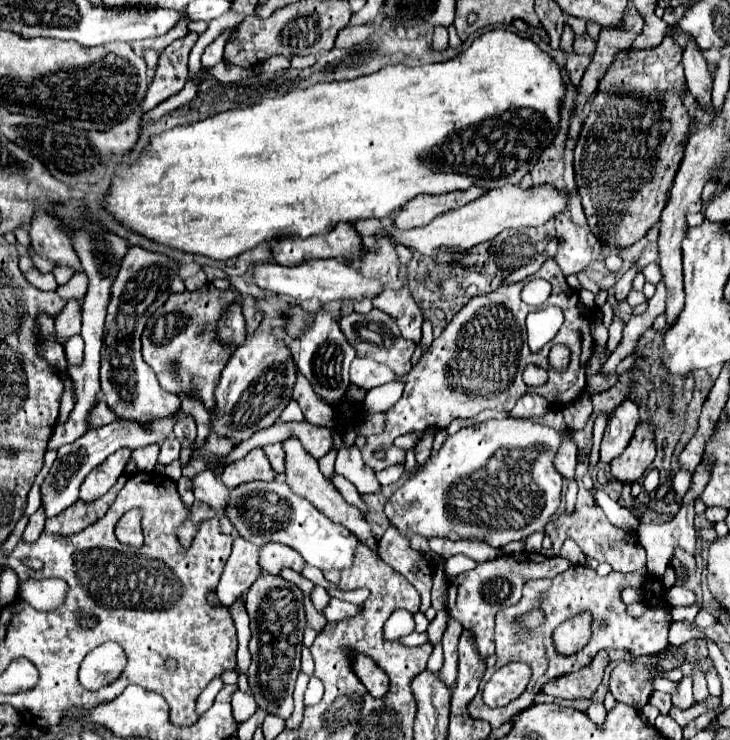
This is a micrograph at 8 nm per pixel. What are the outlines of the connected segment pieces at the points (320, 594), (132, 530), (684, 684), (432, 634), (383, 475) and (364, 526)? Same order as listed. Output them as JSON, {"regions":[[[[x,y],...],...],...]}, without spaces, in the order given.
{"regions":[[[[315,586],[313,594],[311,594],[311,602],[313,602],[313,606],[315,606],[315,610],[317,610],[319,614],[323,614],[323,610],[327,608],[327,602],[329,602],[329,600],[331,600],[331,596],[327,594],[327,590],[321,588],[321,586]]],[[[129,510],[119,522],[117,522],[117,538],[123,544],[141,546],[143,544],[143,530],[141,530],[141,510]]],[[[683,676],[677,684],[677,692],[673,694],[673,704],[679,708],[689,708],[691,702],[695,702],[693,694],[691,694],[691,678]]],[[[443,610],[443,612],[437,612],[437,616],[429,622],[427,634],[429,634],[429,642],[431,642],[433,646],[441,642],[443,634],[445,634],[445,628],[447,628],[447,620],[449,620],[449,616],[447,616],[447,612]]],[[[395,464],[395,466],[389,466],[381,472],[377,472],[377,480],[381,482],[381,486],[387,486],[387,484],[393,484],[399,480],[399,476],[403,474],[405,470],[405,464]]],[[[289,436],[289,438],[283,440],[281,444],[283,444],[283,450],[285,450],[285,476],[287,476],[287,486],[289,486],[295,494],[299,494],[299,496],[303,496],[305,500],[309,500],[309,502],[311,502],[319,512],[323,512],[327,518],[331,518],[331,520],[335,520],[337,524],[343,524],[343,526],[347,526],[351,532],[355,532],[355,536],[357,536],[361,542],[365,542],[369,548],[377,550],[377,538],[373,536],[373,532],[371,532],[369,524],[365,522],[363,514],[359,512],[359,508],[357,508],[357,506],[349,506],[349,504],[339,496],[339,492],[335,490],[335,486],[323,476],[323,472],[319,470],[317,460],[303,448],[303,444],[299,442],[299,438]]]]}

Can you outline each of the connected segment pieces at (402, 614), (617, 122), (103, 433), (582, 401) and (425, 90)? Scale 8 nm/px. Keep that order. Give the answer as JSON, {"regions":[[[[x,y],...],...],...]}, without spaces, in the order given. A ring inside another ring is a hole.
{"regions":[[[[397,610],[385,624],[385,638],[387,640],[397,640],[399,636],[405,636],[413,632],[413,614],[407,610]]],[[[666,36],[657,48],[651,50],[623,50],[615,56],[615,62],[599,82],[595,100],[591,102],[591,112],[581,128],[575,146],[575,174],[577,190],[583,198],[583,210],[593,236],[605,246],[627,248],[641,240],[651,226],[659,222],[661,210],[667,202],[667,190],[673,184],[675,172],[679,170],[679,160],[683,160],[683,148],[687,144],[687,124],[689,114],[681,102],[685,92],[683,84],[683,64],[681,46],[672,37]],[[667,118],[671,120],[671,132],[663,142],[655,142],[649,134],[651,120]]],[[[175,414],[163,419],[155,418],[154,421],[151,420],[147,424],[141,424],[137,420],[117,420],[117,422],[101,426],[101,428],[91,428],[79,440],[61,446],[47,478],[41,484],[41,506],[43,506],[45,518],[49,520],[53,516],[59,516],[63,510],[67,510],[71,504],[75,504],[77,498],[79,498],[81,484],[87,478],[87,474],[95,466],[99,466],[109,454],[113,454],[119,448],[135,450],[135,448],[141,448],[141,446],[158,443],[166,438],[173,437],[173,427],[178,418],[179,414]]],[[[579,396],[575,402],[571,402],[563,408],[565,424],[573,430],[583,430],[587,420],[591,418],[591,414],[593,414],[593,406],[587,396]]],[[[493,28],[483,32],[479,38],[473,40],[473,44],[467,50],[463,50],[461,54],[457,54],[447,62],[435,62],[425,66],[395,64],[369,76],[343,82],[315,84],[307,90],[289,92],[287,96],[275,100],[263,100],[263,104],[255,104],[251,108],[215,114],[197,124],[179,126],[163,134],[151,136],[149,146],[143,150],[141,158],[131,168],[119,166],[111,184],[111,192],[105,198],[105,208],[121,224],[129,226],[131,230],[155,242],[217,260],[229,260],[247,250],[253,250],[265,240],[285,238],[289,234],[309,238],[315,234],[329,234],[337,222],[357,222],[367,218],[391,216],[393,212],[403,208],[403,204],[421,194],[443,194],[443,192],[471,188],[475,184],[483,188],[519,184],[519,180],[537,164],[543,150],[555,140],[561,120],[561,100],[565,98],[565,94],[567,94],[567,84],[563,82],[561,68],[547,52],[543,52],[533,40],[521,38],[507,28]]]]}

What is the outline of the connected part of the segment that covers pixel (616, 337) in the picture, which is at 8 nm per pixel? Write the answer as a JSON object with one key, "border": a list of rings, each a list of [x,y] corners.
{"border":[[[615,316],[615,320],[613,320],[613,324],[611,324],[611,328],[609,328],[609,342],[607,342],[607,348],[613,352],[615,348],[617,348],[617,344],[621,342],[621,332],[623,332],[623,322]]]}

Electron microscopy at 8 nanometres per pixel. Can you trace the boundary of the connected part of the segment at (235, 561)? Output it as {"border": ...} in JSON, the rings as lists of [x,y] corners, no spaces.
{"border":[[[235,536],[233,540],[233,552],[225,564],[217,598],[231,606],[241,594],[245,594],[251,584],[259,578],[261,566],[259,566],[259,546],[247,542],[243,536]]]}

